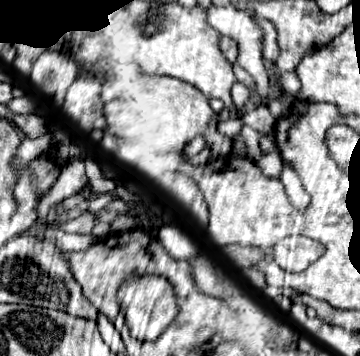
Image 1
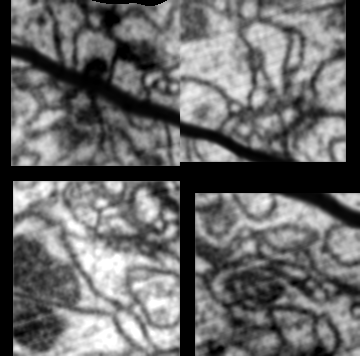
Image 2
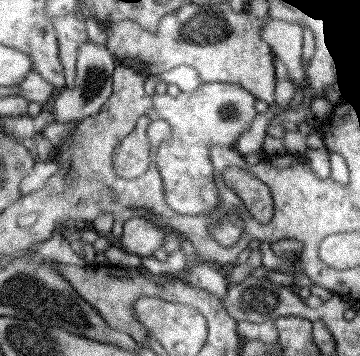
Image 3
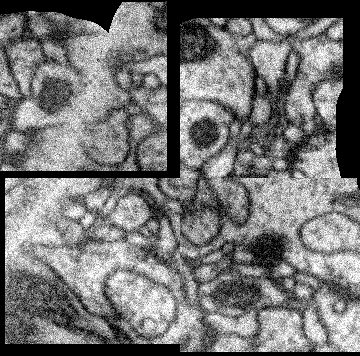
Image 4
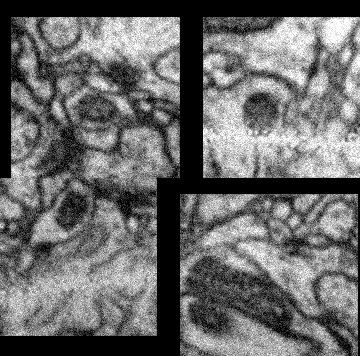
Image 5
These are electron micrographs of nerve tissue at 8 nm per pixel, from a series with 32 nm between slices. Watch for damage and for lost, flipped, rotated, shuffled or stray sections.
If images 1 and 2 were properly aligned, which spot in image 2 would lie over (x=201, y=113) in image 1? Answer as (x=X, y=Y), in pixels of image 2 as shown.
(x=221, y=114)

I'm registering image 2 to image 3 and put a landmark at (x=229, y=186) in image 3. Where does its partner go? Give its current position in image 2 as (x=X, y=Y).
(x=198, y=151)

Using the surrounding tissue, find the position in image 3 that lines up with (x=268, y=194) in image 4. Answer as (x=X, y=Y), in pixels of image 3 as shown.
(x=287, y=197)

